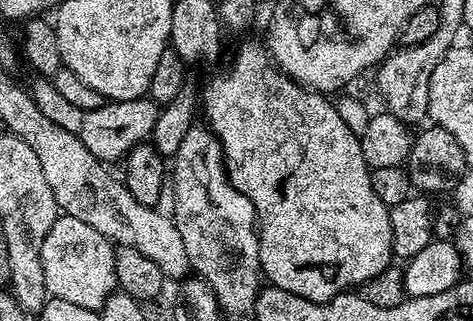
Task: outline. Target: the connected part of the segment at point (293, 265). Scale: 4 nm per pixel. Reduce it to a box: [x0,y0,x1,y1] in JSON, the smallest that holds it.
[202,41,394,302]

